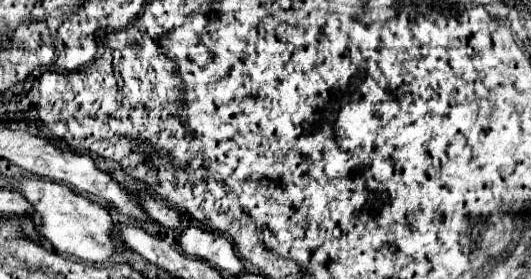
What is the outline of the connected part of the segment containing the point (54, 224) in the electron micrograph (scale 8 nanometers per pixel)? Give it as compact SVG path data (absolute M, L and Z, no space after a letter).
M24 179L20 181L18 191L34 205L34 217L42 219L44 223L42 235L54 245L58 253L70 253L86 263L104 263L116 253L116 245L112 243L112 217L98 203L92 203L84 195L50 181Z

